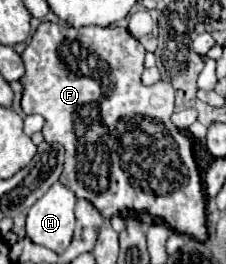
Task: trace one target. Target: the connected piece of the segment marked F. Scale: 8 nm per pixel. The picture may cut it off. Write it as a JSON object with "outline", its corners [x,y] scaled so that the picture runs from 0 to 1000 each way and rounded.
{"outline":[[[181,83],[93,227],[111,242],[93,409],[111,432],[181,432],[199,447],[199,530],[261,538],[288,561],[288,636],[261,674],[279,705],[314,712],[341,750],[385,750],[456,826],[491,826],[544,795],[642,795],[774,875],[854,894],[881,917],[916,909],[916,765],[854,545],[748,455],[765,432],[765,326],[739,303],[677,326],[624,311],[642,182],[562,106],[323,106]]]}

